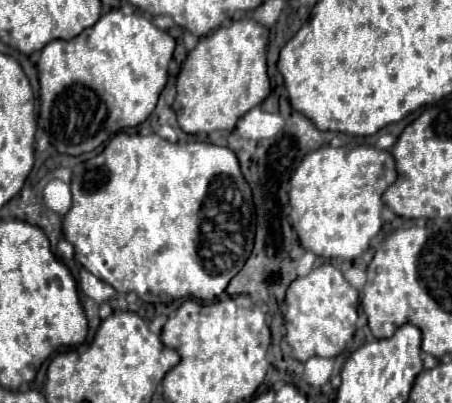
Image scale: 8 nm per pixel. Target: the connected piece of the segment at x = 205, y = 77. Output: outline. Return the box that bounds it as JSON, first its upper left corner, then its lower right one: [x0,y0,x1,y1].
[176,17,270,133]

